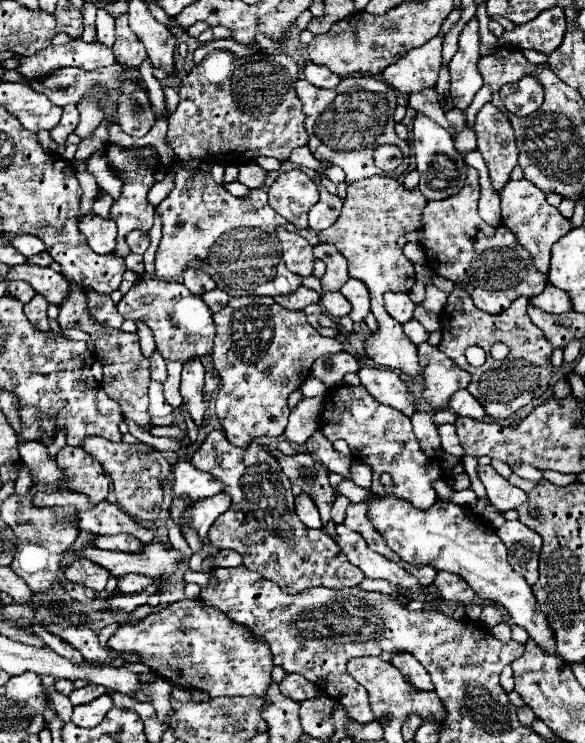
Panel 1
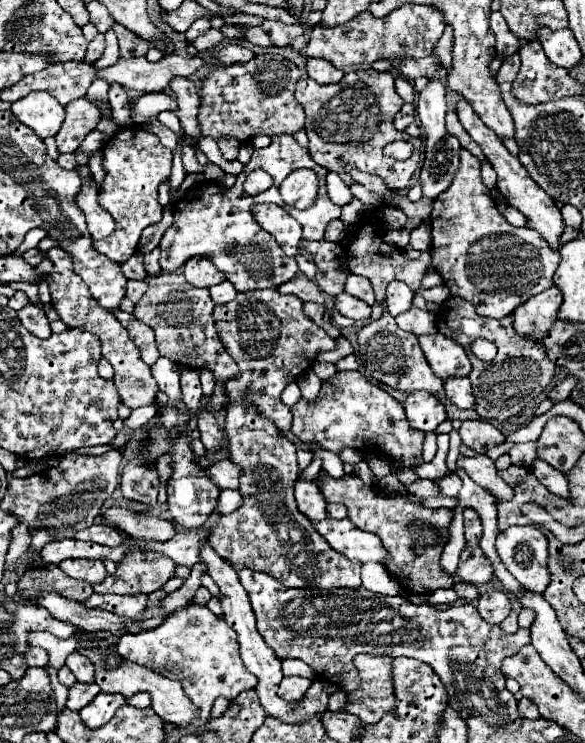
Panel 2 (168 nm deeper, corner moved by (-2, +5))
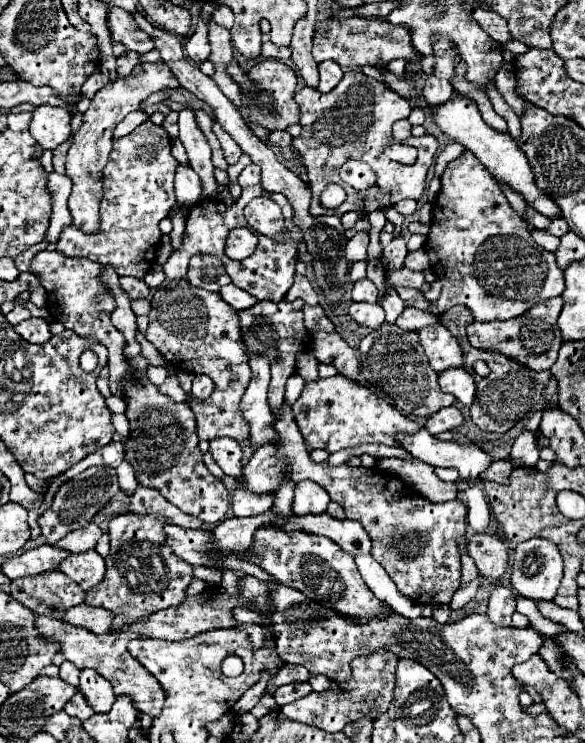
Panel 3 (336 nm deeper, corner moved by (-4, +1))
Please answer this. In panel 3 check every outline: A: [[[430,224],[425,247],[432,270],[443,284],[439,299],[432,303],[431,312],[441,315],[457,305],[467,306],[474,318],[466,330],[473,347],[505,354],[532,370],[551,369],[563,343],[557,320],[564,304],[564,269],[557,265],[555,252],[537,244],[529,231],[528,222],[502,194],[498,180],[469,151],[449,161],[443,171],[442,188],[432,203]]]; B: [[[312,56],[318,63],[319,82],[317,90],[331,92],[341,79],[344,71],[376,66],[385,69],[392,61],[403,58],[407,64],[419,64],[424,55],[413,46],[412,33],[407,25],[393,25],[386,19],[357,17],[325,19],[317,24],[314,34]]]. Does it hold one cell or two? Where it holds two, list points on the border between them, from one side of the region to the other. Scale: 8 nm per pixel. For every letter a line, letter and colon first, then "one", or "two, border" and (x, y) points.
A: two, border (561, 296), (548, 297), (509, 319), (474, 321)
B: two, border (318, 63), (332, 60), (344, 70)

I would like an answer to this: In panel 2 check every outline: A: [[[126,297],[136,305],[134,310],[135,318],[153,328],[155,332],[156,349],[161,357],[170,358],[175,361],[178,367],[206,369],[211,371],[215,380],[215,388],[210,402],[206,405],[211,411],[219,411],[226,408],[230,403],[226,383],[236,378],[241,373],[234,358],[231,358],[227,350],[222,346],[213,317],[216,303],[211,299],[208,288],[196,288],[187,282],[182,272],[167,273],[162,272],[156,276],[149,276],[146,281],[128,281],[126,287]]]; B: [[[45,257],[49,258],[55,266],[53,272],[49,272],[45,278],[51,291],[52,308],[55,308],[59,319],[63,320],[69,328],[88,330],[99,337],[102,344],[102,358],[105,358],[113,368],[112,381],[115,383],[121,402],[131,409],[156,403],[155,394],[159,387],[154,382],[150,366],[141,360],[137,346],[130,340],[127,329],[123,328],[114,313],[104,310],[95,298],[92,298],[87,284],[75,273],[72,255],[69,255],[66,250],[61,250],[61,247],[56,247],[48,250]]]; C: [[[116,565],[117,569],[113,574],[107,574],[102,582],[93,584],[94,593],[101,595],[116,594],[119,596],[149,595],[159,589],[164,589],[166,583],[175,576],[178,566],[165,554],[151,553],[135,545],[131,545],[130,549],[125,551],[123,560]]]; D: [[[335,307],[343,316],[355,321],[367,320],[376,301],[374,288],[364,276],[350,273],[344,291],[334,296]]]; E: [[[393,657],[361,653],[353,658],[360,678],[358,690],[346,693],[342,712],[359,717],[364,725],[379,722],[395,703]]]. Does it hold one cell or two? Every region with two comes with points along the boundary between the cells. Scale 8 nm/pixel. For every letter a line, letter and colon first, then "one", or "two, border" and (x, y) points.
A: two, border (146, 280), (147, 289), (135, 304)
B: one
C: one
D: two, border (344, 291), (362, 299), (370, 306)
E: one

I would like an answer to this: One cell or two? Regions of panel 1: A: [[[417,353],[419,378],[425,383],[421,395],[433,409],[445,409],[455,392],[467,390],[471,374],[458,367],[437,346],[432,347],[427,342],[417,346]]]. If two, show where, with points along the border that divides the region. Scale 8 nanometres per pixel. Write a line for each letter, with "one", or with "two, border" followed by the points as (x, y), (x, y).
A: one

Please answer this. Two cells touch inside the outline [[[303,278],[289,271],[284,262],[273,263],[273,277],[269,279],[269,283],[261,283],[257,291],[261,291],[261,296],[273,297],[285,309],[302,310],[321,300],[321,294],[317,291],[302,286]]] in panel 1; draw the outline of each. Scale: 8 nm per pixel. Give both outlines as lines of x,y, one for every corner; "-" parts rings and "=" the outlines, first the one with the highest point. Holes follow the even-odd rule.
273,263
273,277
269,283
261,283
257,291
261,296
275,297
278,295
290,295
302,286
303,278
287,269
285,263
=
301,286
295,290
295,293
290,295
278,295
274,297
274,301
281,307
292,311
302,310
307,305
320,303
321,294
317,293
314,289

